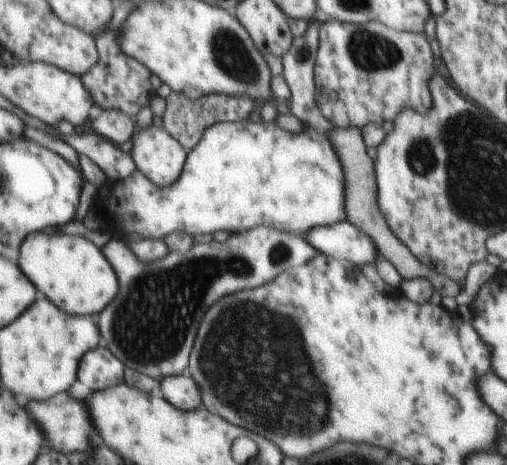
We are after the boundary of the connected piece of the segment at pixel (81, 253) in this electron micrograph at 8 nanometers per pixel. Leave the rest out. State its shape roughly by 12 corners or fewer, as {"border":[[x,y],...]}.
{"border":[[27,234],[17,265],[71,316],[115,296],[113,266],[88,234]]}

